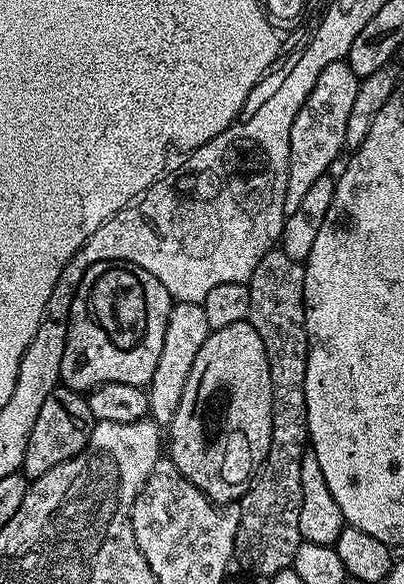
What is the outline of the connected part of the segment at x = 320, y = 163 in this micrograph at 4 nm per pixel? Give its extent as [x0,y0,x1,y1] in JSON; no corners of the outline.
[285,60,359,214]

